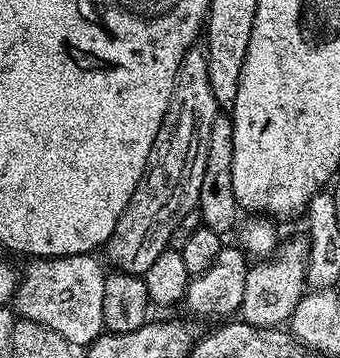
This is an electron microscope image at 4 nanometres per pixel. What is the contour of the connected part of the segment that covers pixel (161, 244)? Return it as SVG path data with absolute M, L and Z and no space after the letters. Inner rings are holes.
M194 46L181 57L181 68L177 71L169 105L145 172L140 176L139 186L131 192L131 202L127 210L123 210L119 222L115 222L115 230L109 239L107 251L116 271L144 277L158 256L170 247L169 239L177 223L192 208L194 211L198 207L211 122L215 122L218 114L219 106L211 94L210 79L207 78L207 58L200 47Z

